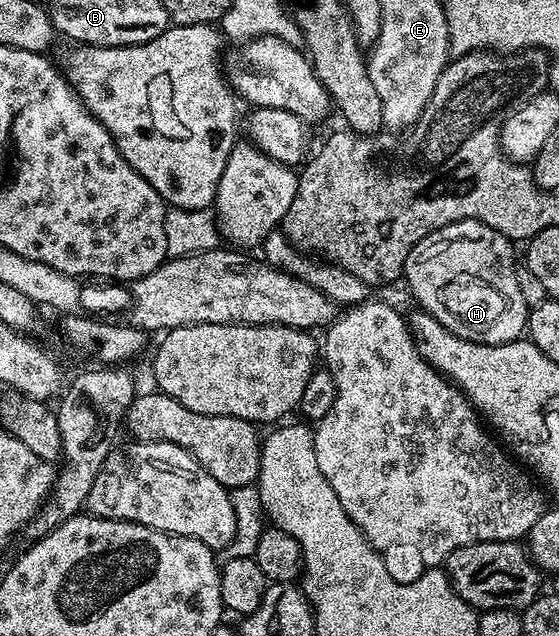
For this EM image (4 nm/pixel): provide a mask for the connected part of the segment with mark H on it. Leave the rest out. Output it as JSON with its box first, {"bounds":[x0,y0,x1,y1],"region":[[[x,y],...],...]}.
{"bounds":[403,220,530,344],"region":[[[460,220],[454,224],[443,226],[439,230],[435,230],[431,234],[427,234],[427,238],[423,238],[419,242],[415,242],[415,246],[411,246],[411,254],[407,254],[407,262],[403,273],[404,283],[409,283],[409,288],[413,291],[413,296],[418,300],[420,311],[431,314],[442,324],[447,330],[451,330],[451,334],[455,334],[459,338],[463,338],[472,344],[506,344],[512,340],[518,339],[526,331],[530,305],[523,302],[523,293],[519,291],[519,278],[517,277],[518,261],[513,261],[514,245],[503,234],[499,234],[495,230],[491,230],[491,226],[487,226],[478,220]]]}

